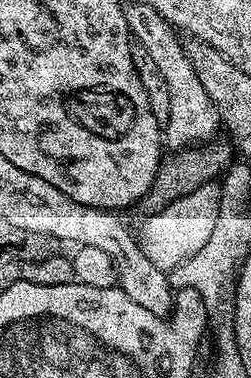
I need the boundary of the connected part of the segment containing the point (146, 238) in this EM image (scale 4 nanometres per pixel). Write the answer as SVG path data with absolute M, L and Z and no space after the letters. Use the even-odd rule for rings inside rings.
M213 183L198 187L188 195L170 203L156 213L147 214L143 219L144 226L138 229L138 240L141 251L154 263L154 267L170 270L178 267L178 263L186 263L190 255L194 255L209 241L214 232L214 223L218 223L218 207L220 206L220 186Z

